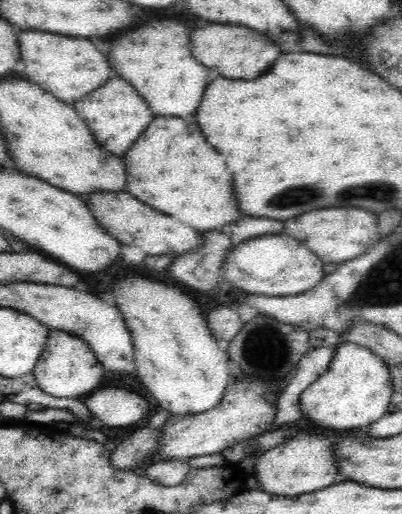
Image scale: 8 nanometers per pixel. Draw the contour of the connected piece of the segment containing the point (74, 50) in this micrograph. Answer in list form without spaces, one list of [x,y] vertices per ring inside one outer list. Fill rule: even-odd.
[[[29,29],[18,36],[20,59],[25,63],[23,77],[55,98],[74,105],[111,79],[111,66],[105,54],[101,54],[87,38],[69,38],[47,31]]]

